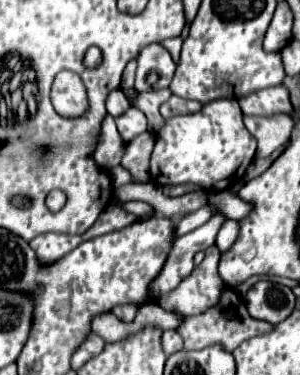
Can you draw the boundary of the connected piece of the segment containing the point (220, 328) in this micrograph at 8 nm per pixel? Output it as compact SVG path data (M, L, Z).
M229 288L223 290L221 302L217 306L209 308L207 312L203 312L199 316L181 316L181 318L183 318L183 324L179 326L177 332L185 340L185 350L199 350L199 348L211 346L211 344L223 344L225 350L233 352L243 340L273 330L273 326L269 322L261 322L261 320L251 318L243 300L235 292L231 292Z

